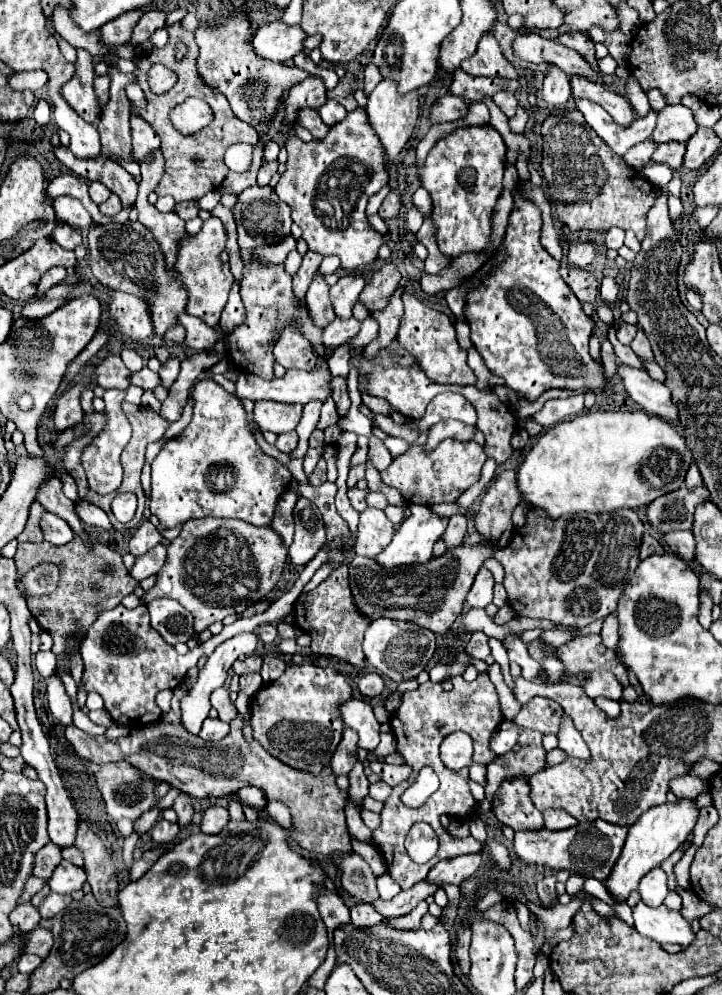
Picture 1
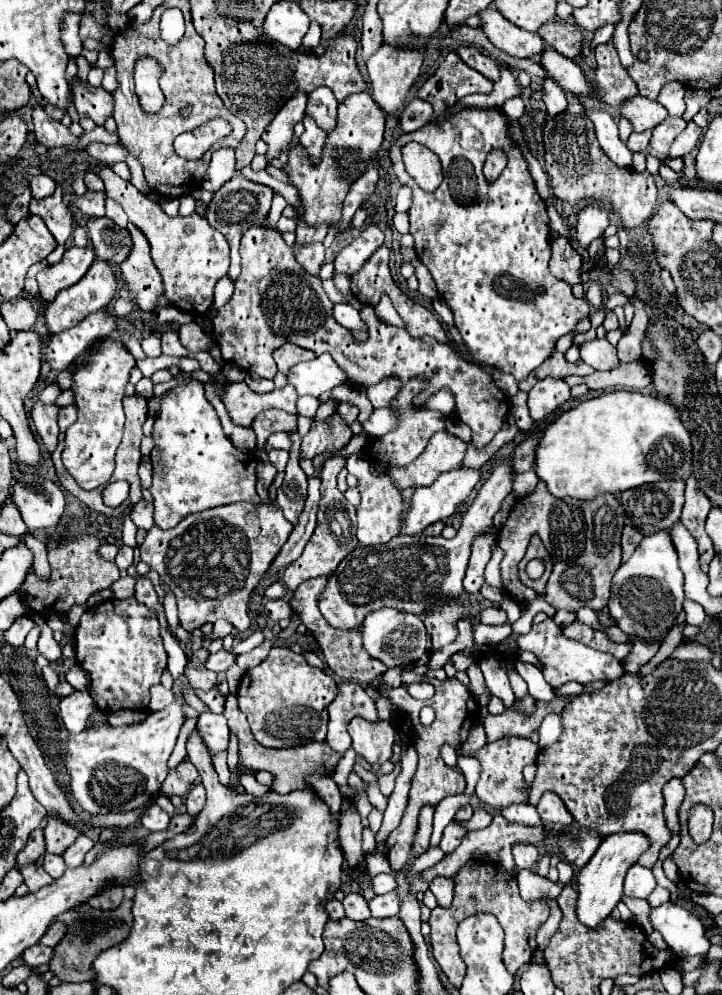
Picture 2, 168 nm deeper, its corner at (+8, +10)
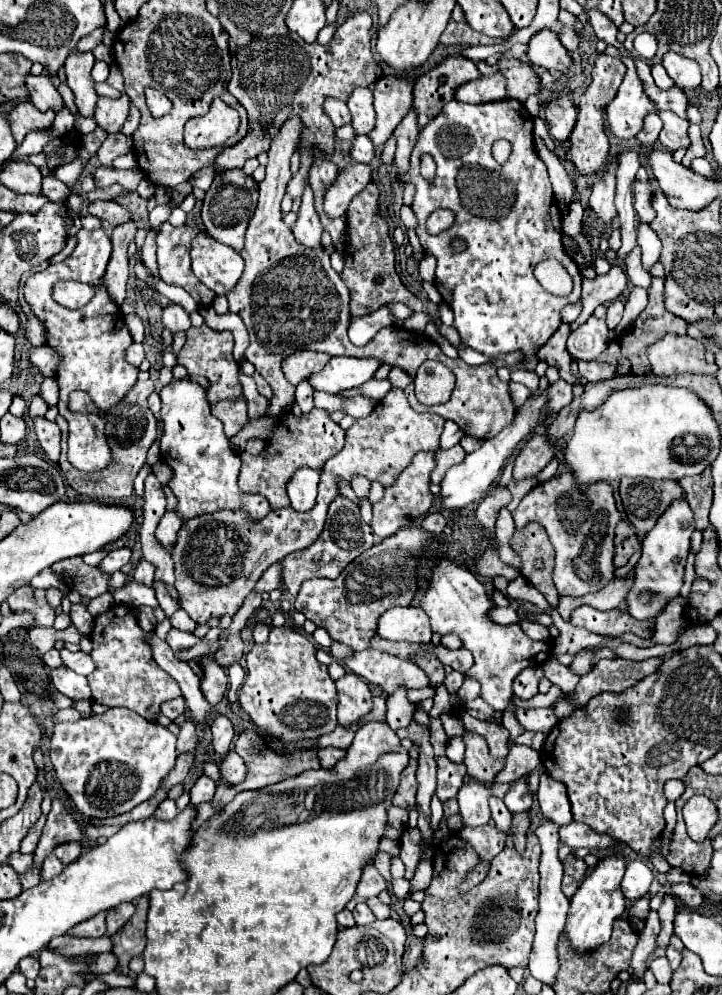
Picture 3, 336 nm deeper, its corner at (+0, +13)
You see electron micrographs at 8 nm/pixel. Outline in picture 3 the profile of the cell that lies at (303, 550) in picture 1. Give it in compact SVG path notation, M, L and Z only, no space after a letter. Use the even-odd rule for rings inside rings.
M298 470L288 482L288 496L294 510L310 510L316 502L316 486L320 480L320 470Z

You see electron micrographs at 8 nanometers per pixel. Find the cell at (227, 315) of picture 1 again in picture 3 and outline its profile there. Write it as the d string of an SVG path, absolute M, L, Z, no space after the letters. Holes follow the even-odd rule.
M240 168L218 172L202 204L202 222L204 222L206 234L226 246L232 246L236 252L240 252L244 246L246 226L256 210L256 188L258 184L254 182L254 178L246 176Z

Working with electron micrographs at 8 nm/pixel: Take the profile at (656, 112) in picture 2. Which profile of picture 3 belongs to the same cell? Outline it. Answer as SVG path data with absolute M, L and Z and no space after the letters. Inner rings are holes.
M611 45L607 46L605 53L622 60L626 64L626 68L628 68L616 98L606 106L604 112L606 112L610 132L614 136L622 138L622 140L630 140L630 138L636 138L636 134L642 130L644 114L656 112L656 108L642 90L642 84L640 84L640 80L636 76L633 60L623 57Z

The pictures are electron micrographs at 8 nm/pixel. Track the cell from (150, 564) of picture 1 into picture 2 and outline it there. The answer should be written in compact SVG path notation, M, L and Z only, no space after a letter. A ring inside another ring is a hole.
M122 545L118 555L116 555L116 565L126 571L130 565L134 563L134 547L128 547L128 545Z

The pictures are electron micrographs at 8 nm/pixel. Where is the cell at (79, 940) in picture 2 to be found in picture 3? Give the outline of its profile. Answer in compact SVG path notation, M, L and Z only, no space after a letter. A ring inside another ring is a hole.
M142 896L136 904L134 916L126 922L126 926L112 936L114 954L118 956L118 968L126 968L130 958L144 952L146 946L146 914L148 914L148 896Z

